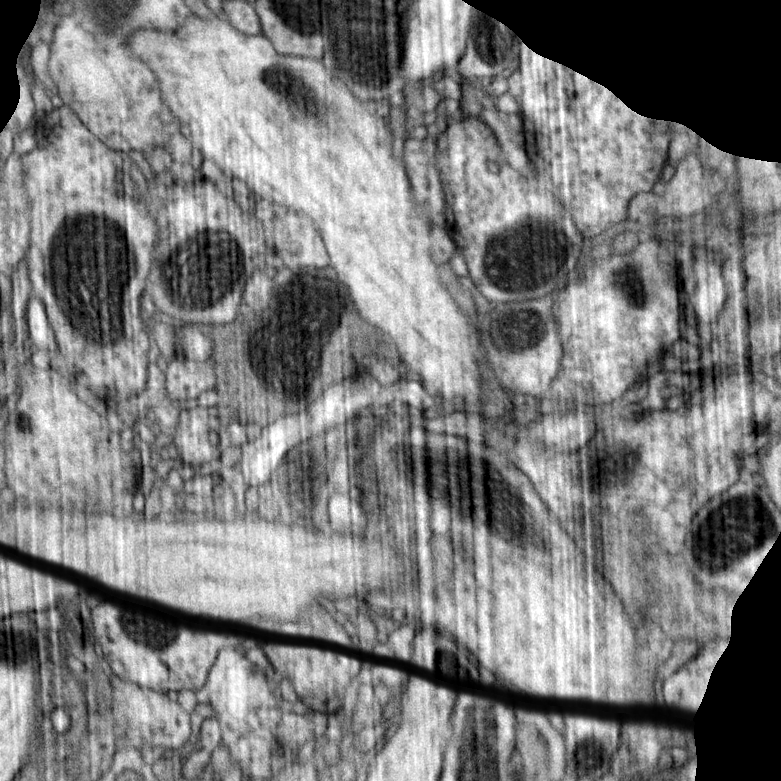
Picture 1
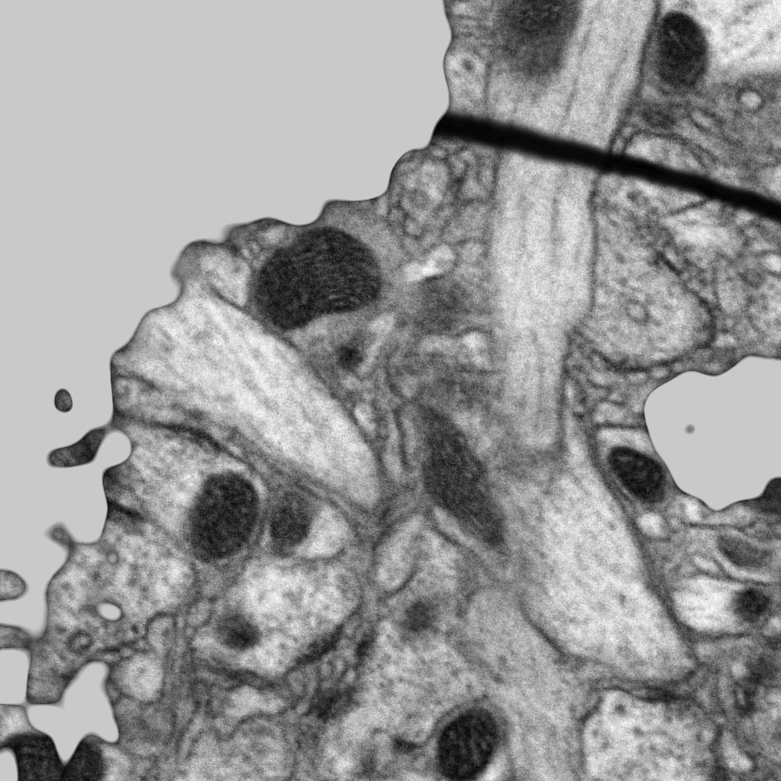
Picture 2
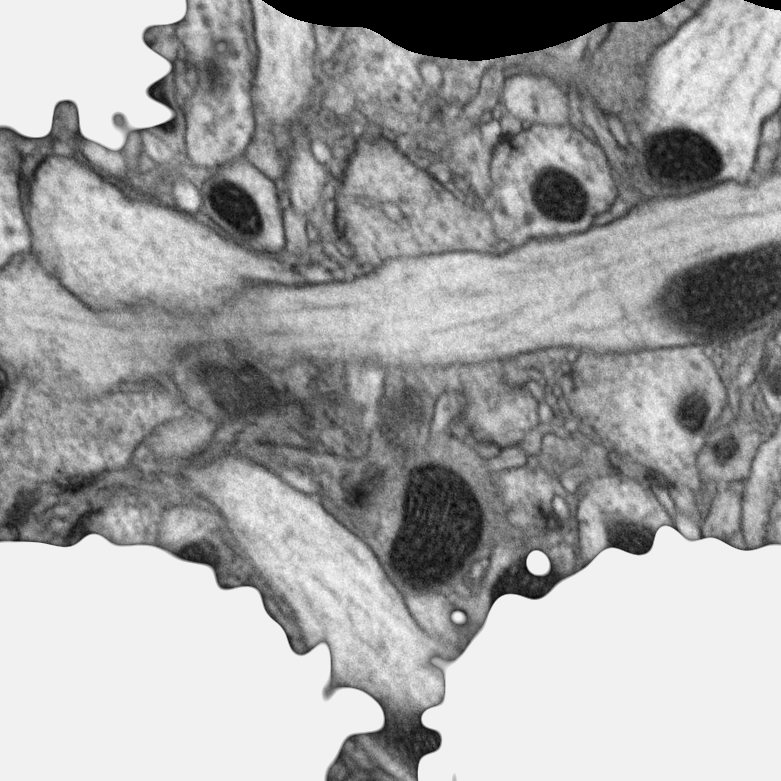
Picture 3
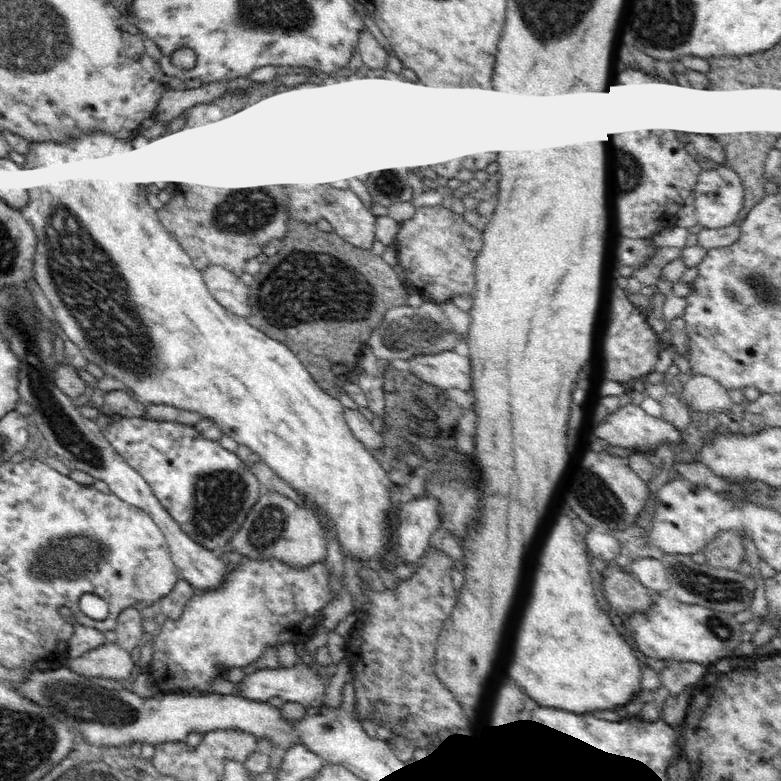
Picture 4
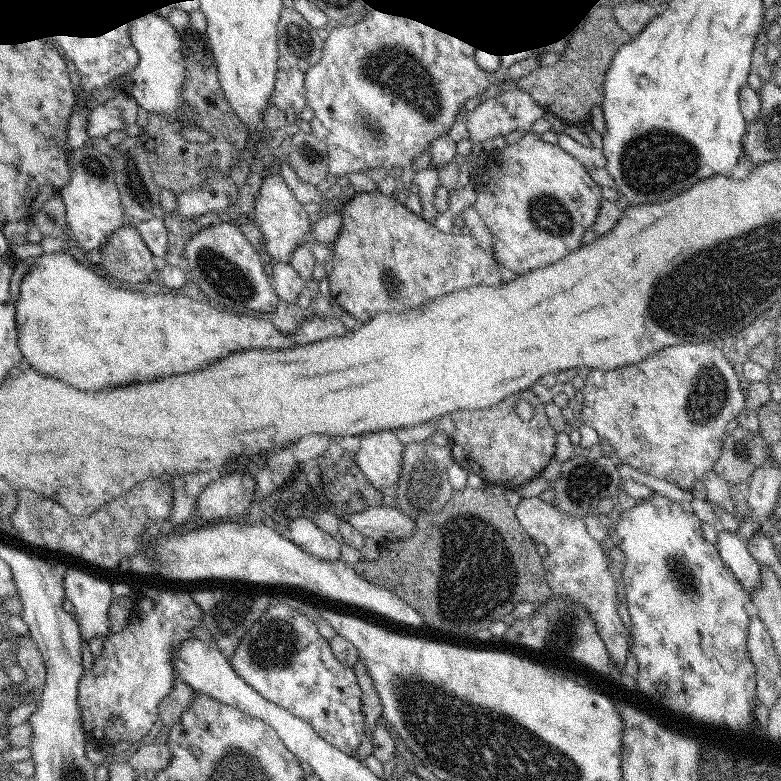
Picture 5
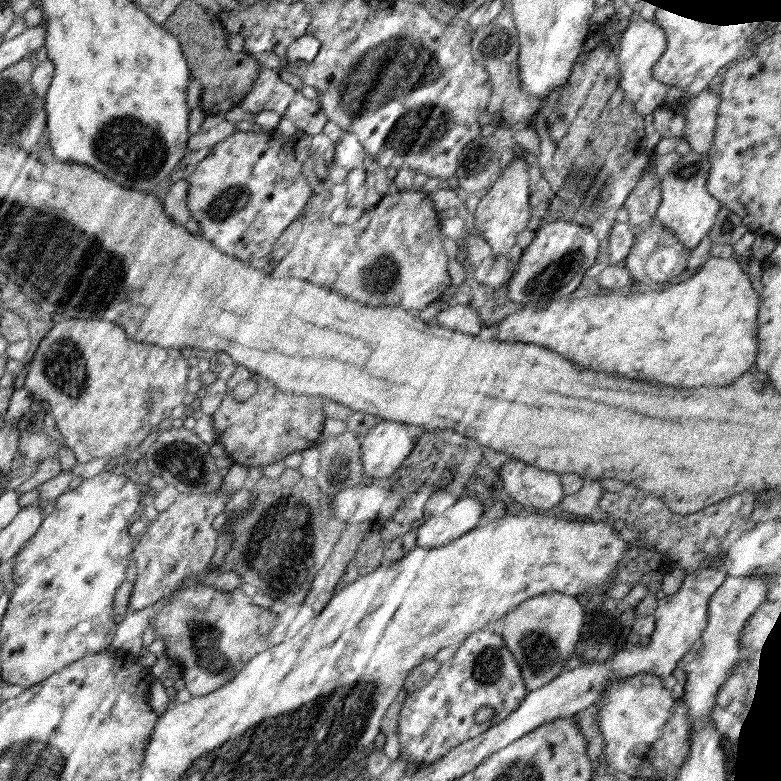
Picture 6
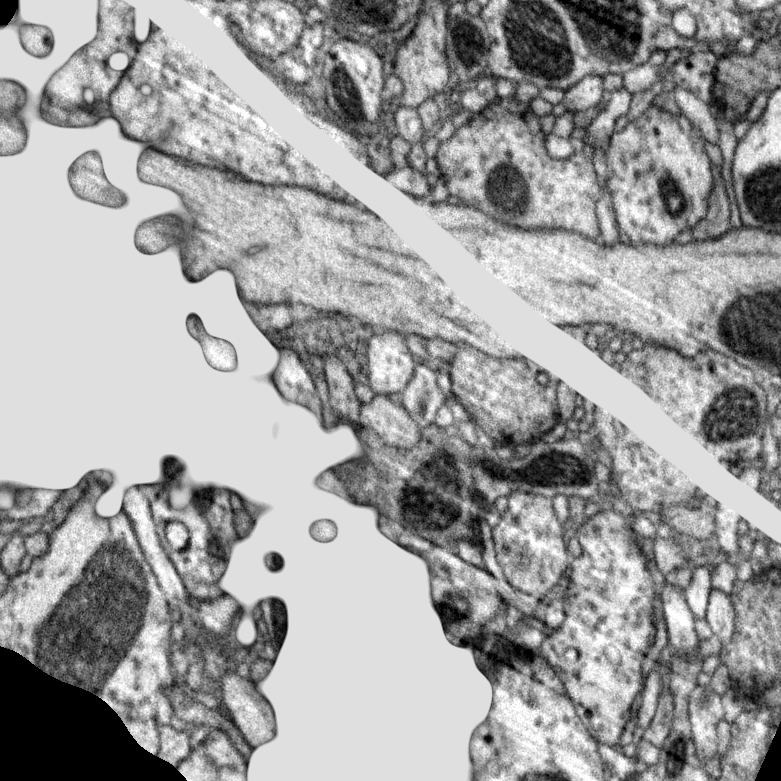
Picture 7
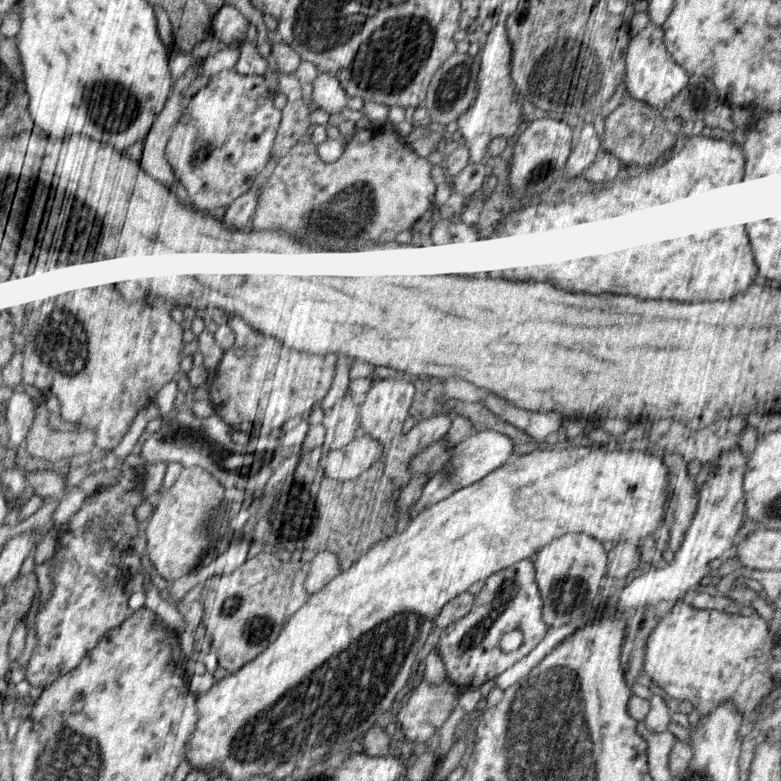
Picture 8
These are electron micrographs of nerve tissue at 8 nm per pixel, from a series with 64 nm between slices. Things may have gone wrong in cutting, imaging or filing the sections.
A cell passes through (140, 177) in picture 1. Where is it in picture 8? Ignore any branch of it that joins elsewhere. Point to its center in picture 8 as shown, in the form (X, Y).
(90, 601)

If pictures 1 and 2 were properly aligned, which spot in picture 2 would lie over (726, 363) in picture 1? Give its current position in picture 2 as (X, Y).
(305, 725)

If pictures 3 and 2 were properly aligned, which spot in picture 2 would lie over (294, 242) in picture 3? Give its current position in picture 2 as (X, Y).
(605, 416)

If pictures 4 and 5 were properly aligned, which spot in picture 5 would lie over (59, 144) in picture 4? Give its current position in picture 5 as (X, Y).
(625, 764)

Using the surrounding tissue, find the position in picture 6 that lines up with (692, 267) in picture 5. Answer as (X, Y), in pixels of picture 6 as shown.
(87, 245)

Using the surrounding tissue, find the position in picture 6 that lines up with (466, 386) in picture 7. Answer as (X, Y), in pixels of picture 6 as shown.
(306, 435)

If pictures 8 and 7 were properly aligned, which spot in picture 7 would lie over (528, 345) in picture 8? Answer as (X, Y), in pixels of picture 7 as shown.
(286, 251)

